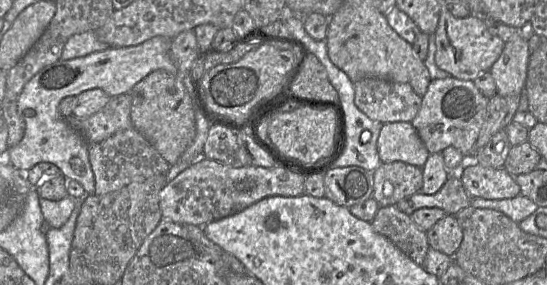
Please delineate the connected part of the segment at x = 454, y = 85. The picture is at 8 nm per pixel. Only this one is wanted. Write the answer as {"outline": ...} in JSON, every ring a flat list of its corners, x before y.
{"outline":[[449,76,430,81,421,107,411,121,430,154,442,153,452,146,466,159,474,159,475,143,486,118,488,98,475,86,474,81]]}

